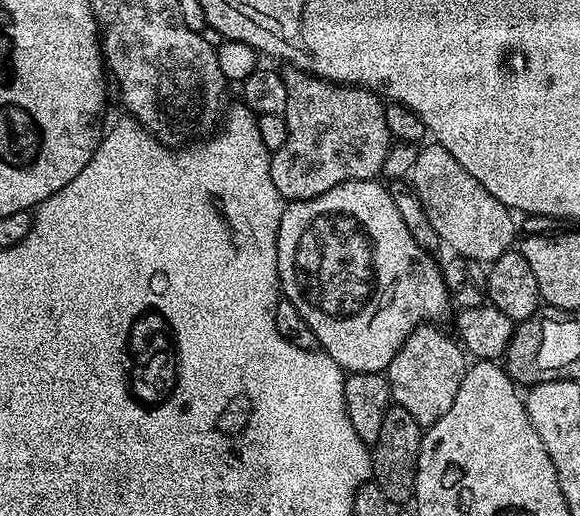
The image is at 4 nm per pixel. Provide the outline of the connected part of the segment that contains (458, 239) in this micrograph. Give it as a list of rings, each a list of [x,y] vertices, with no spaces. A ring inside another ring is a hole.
[[[430,145],[420,149],[409,179],[411,189],[425,208],[425,216],[429,216],[429,224],[437,228],[437,236],[441,236],[444,247],[452,246],[458,257],[484,264],[495,262],[506,250],[512,249],[516,241],[512,211],[501,204],[497,196],[481,188],[481,184],[477,184],[477,180],[473,180],[473,176],[445,152],[445,148]]]

